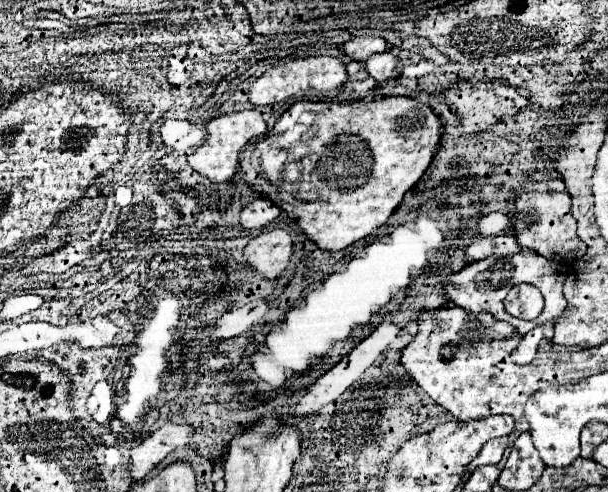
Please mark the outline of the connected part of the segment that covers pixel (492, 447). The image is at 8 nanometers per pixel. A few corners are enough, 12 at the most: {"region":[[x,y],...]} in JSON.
{"region":[[507,436],[489,440],[465,476],[483,464],[497,464],[505,452]]}

